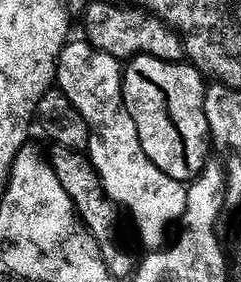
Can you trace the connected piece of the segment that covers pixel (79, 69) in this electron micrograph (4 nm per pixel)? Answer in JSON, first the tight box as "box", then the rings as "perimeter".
{"box":[56,39,186,247],"perimeter":[[[84,39],[73,40],[66,40],[57,60],[56,88],[89,125],[87,156],[95,167],[105,194],[116,201],[128,216],[129,213],[133,216],[133,225],[142,243],[149,245],[145,247],[160,246],[166,240],[164,237],[169,224],[181,220],[181,212],[185,210],[186,186],[171,179],[171,175],[163,175],[163,171],[147,159],[139,143],[135,123],[125,110],[125,101],[121,97],[122,62]]]}

